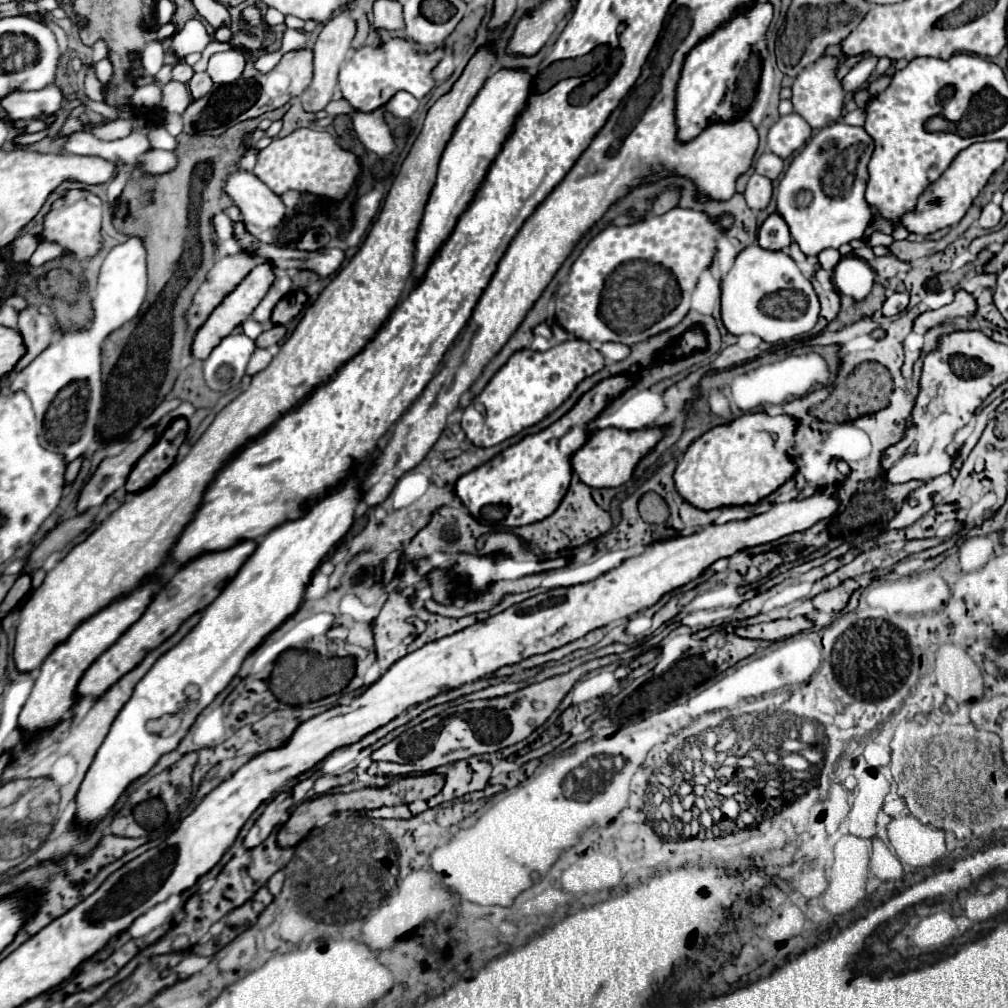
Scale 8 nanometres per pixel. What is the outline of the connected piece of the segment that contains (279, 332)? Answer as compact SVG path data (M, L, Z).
M275 325L275 327L267 329L267 331L263 331L263 333L255 339L255 345L261 347L261 349L267 349L267 347L279 343L283 337L285 337L285 327L283 327L283 325Z

